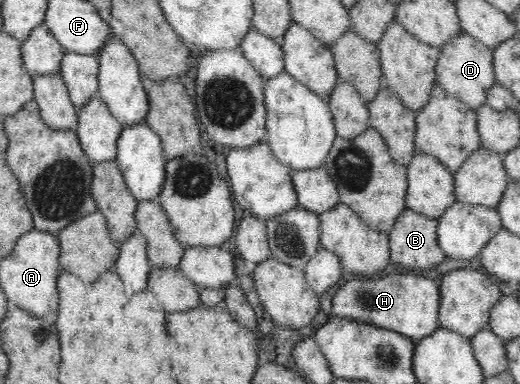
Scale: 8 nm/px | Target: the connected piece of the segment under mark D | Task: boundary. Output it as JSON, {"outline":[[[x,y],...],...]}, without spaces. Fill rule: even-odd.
{"outline":[[[463,31],[454,35],[440,48],[435,71],[436,82],[472,109],[486,105],[487,91],[496,83],[491,48]]]}

